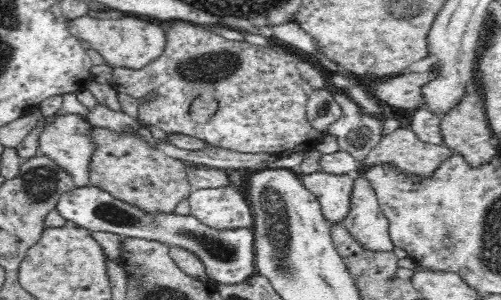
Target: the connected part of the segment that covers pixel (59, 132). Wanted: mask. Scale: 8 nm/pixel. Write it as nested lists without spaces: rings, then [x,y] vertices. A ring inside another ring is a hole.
[[[78,113],[56,114],[50,123],[47,123],[39,136],[40,153],[49,157],[62,171],[72,178],[75,187],[84,187],[90,181],[90,163],[94,151],[98,149],[94,133],[96,128],[89,120]]]

